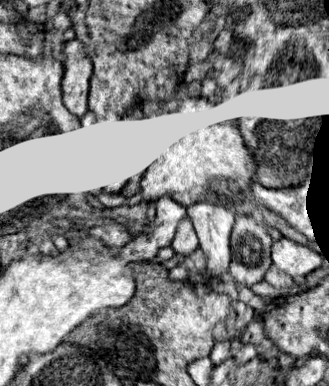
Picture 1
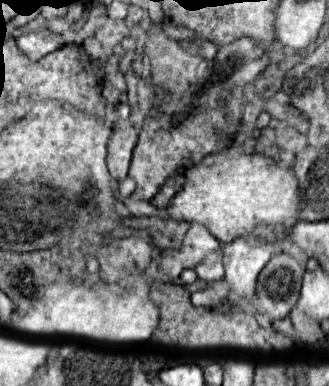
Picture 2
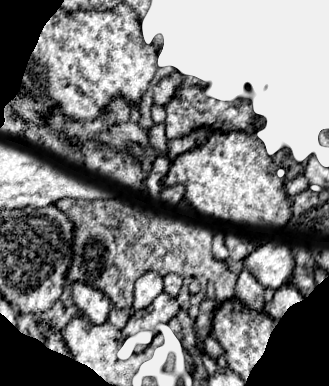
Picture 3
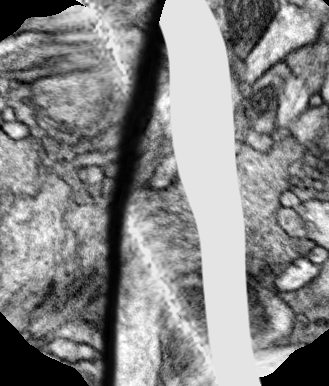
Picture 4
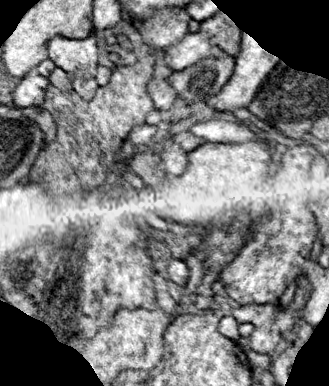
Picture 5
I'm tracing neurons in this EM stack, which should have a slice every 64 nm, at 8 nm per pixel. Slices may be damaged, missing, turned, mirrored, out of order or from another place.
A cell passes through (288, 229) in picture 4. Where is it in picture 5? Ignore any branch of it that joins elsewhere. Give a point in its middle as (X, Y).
(85, 88)

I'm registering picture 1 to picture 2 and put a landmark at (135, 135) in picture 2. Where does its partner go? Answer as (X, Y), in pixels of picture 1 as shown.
(89, 64)

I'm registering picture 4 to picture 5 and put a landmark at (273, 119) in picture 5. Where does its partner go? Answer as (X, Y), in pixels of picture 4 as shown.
(233, 40)

